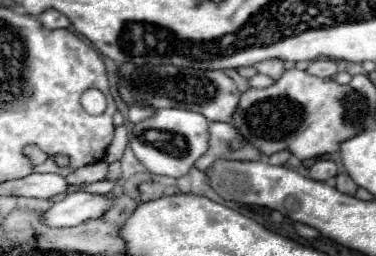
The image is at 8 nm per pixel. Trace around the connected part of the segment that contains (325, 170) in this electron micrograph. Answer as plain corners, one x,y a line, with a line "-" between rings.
319,159
309,169
309,177
315,179
315,181
327,181
327,179
331,179
335,175
337,175
337,165
333,161
329,161
329,159

